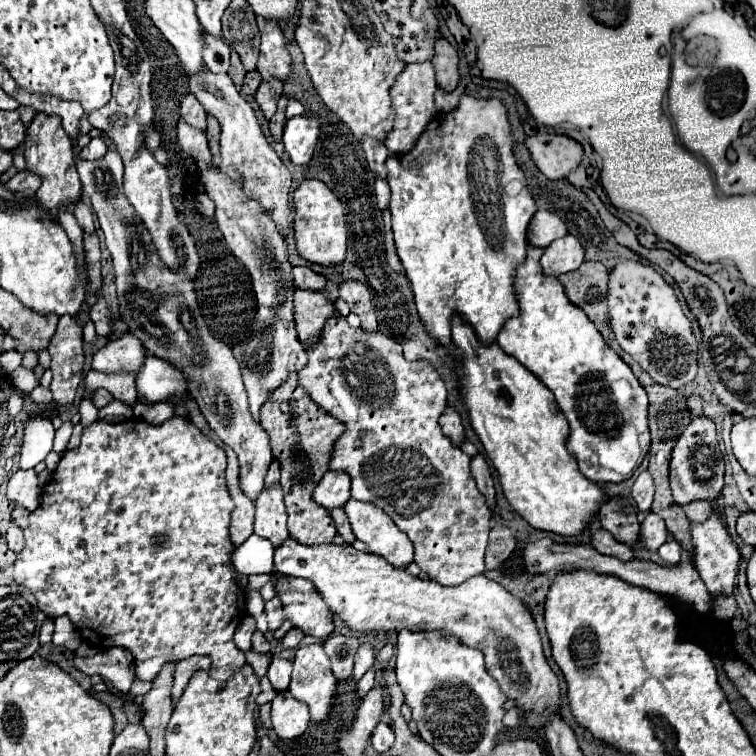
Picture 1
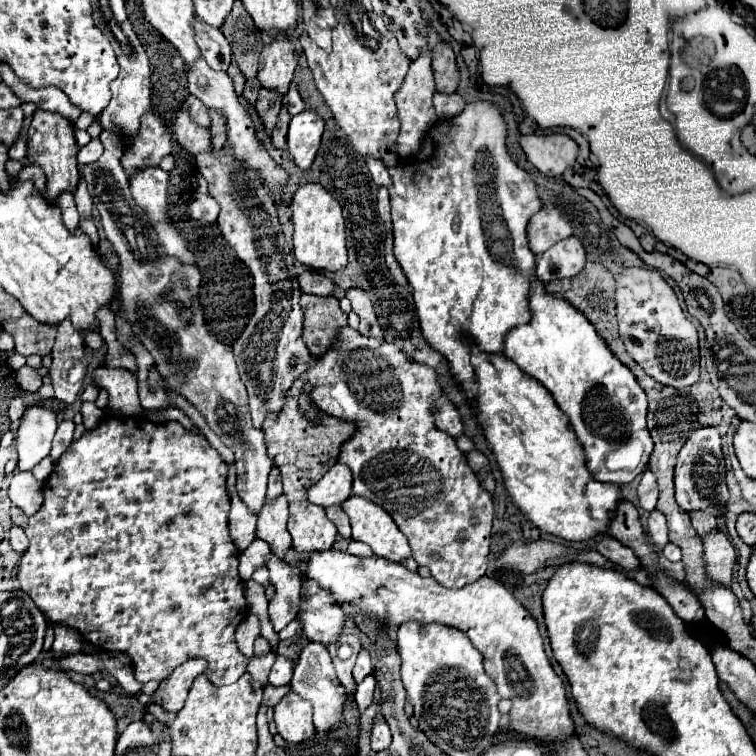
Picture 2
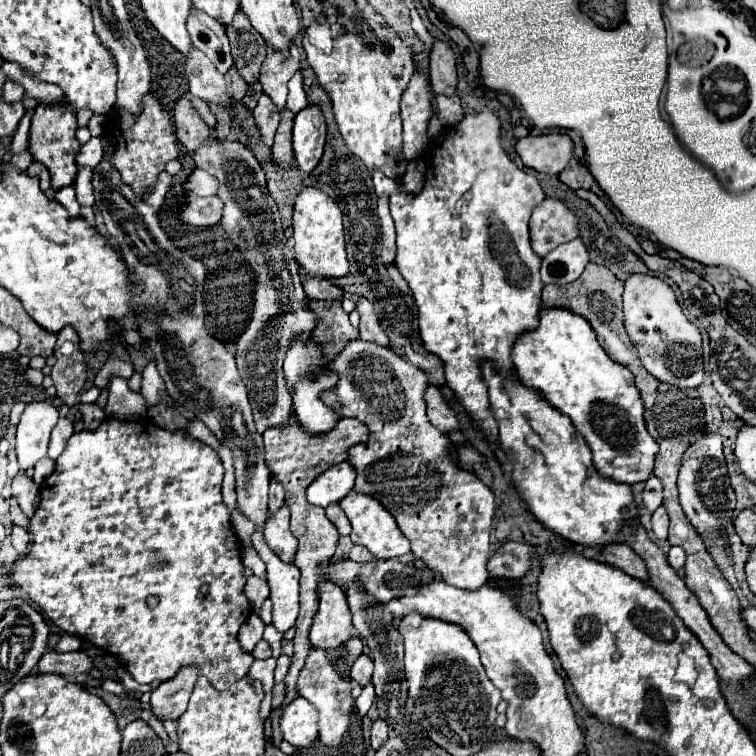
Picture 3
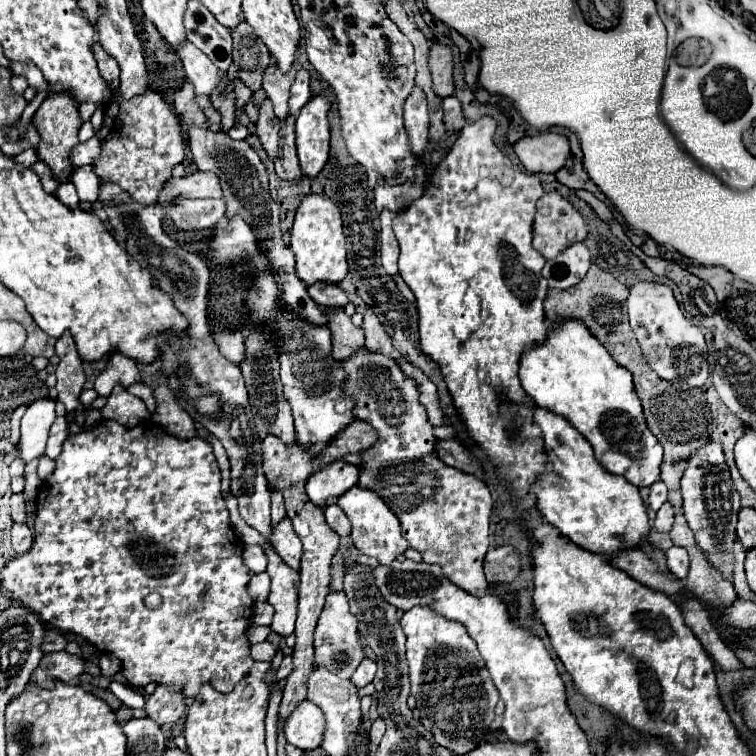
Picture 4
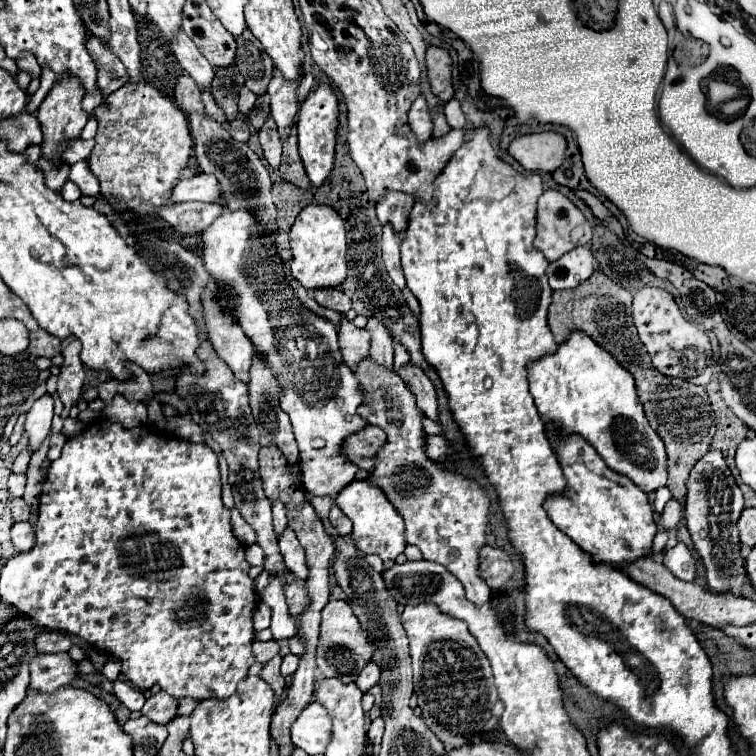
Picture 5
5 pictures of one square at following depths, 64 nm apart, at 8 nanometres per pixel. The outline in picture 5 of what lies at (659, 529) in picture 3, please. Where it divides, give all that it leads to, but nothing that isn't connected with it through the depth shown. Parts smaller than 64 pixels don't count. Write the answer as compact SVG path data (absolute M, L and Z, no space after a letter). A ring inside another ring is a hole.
M670 498L670 500L666 502L664 512L662 512L660 526L662 526L664 530L670 530L670 528L678 526L678 522L682 520L682 510L684 510L684 504L682 504L680 500L676 500L676 498Z

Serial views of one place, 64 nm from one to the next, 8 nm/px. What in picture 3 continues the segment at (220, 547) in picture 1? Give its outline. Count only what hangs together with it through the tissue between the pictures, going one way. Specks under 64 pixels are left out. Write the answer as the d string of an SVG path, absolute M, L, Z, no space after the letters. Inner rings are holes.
M108 418L98 426L98 430L92 432L82 430L72 434L64 452L56 460L56 470L40 486L40 506L36 514L30 518L32 544L28 554L22 560L14 562L8 574L10 586L18 586L20 590L24 590L26 596L36 604L38 612L52 626L58 626L66 634L86 638L98 648L114 654L138 684L150 684L154 680L166 682L174 678L180 668L196 666L200 670L200 676L208 678L216 690L226 690L230 684L234 684L236 680L248 674L254 658L252 654L244 652L238 642L238 630L252 614L252 608L244 596L246 578L244 578L244 564L240 558L242 544L230 524L230 510L222 502L222 494L220 494L222 478L224 478L224 466L218 454L210 446L192 438L190 434L162 430L150 422L118 422ZM150 594L158 596L160 600L158 606L154 608L146 604L146 598Z

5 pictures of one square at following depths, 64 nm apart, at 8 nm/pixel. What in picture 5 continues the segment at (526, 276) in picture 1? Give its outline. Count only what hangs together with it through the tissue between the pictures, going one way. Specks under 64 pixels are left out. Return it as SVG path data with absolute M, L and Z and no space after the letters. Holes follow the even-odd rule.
M572 334L568 342L560 344L554 356L540 358L528 366L528 382L536 408L546 424L554 424L564 436L582 436L614 472L622 472L644 492L656 492L666 486L666 448L644 416L634 378L592 338Z

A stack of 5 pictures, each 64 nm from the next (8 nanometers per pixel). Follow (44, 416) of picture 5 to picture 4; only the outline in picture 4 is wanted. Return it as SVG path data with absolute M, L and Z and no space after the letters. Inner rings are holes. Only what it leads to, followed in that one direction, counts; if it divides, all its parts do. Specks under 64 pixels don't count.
M38 398L28 406L22 418L22 436L20 436L20 456L24 458L24 462L30 462L44 454L48 432L54 418L56 412L52 398Z

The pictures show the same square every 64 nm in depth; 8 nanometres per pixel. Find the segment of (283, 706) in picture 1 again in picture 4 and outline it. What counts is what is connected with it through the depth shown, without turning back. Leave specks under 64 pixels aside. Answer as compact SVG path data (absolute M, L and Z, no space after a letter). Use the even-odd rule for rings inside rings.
M302 702L286 720L284 736L302 750L316 750L324 740L324 726L324 712L312 702Z

